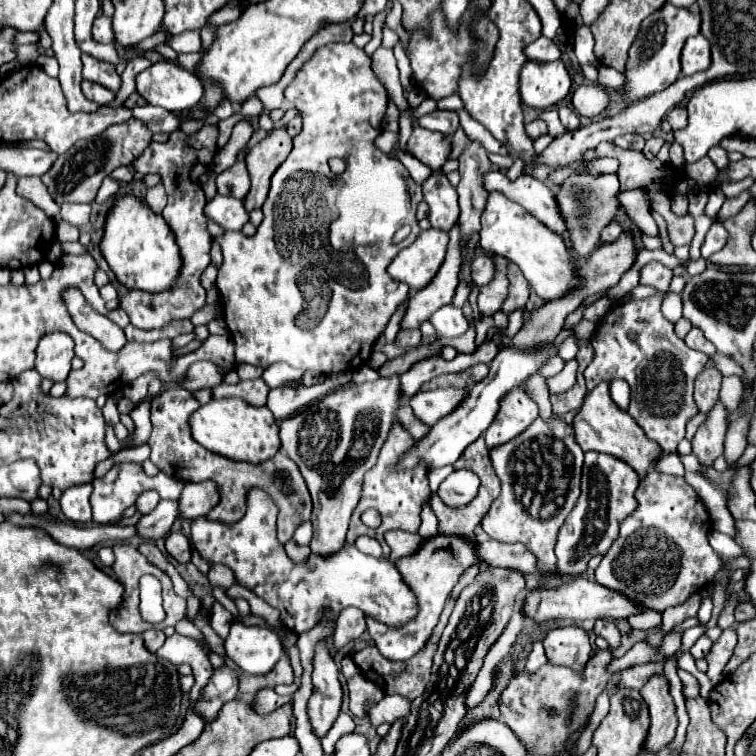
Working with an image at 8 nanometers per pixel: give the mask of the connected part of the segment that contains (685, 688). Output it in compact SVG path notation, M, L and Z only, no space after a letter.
M678 669L677 673L682 682L682 694L684 698L688 699L697 697L700 690L700 685L697 679L682 669Z

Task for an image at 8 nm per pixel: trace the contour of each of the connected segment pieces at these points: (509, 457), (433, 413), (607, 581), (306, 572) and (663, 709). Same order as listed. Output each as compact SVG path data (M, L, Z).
M538 416L520 438L504 442L504 446L494 446L490 460L502 482L502 494L484 516L482 530L494 540L524 544L538 558L538 572L554 574L556 536L580 496L584 452L574 438L572 426L558 416L550 416L548 420Z
M472 386L466 388L442 388L442 390L430 390L430 392L418 392L412 400L410 406L414 414L424 422L424 424L436 424L440 418L448 416L466 396Z
M648 470L644 480L640 480L636 500L638 508L620 522L620 534L594 574L598 584L624 594L640 608L664 612L706 588L720 568L720 556L708 544L710 514L684 478L656 470Z
M253 488L244 518L232 526L208 522L205 516L191 522L192 545L208 562L226 564L234 570L238 584L250 588L270 606L284 612L284 626L296 634L316 626L324 608L340 612L348 606L360 608L368 618L400 628L418 614L416 594L404 582L390 558L372 558L354 546L344 546L332 556L310 556L306 564L294 564L276 540L278 506L264 492Z
M652 674L652 678L648 678L648 682L640 688L640 694L650 708L652 720L648 740L642 752L660 750L674 738L678 726L674 698L670 696L670 684L664 674Z

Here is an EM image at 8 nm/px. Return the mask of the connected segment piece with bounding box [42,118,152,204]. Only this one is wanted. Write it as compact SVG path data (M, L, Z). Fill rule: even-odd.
M130 118L128 122L122 122L118 126L110 126L104 130L104 134L98 134L96 138L90 138L88 142L76 142L72 150L60 154L52 168L42 176L42 182L46 184L52 198L62 202L92 202L96 198L96 192L104 180L114 168L122 164L130 164L134 158L138 158L144 148L152 142L152 132L142 120Z

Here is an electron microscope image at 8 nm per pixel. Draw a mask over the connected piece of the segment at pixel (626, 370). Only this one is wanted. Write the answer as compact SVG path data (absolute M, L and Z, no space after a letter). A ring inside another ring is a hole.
M660 296L630 300L626 304L614 306L600 320L596 334L590 340L594 356L584 370L584 378L588 390L592 390L602 380L626 380L632 390L630 414L636 418L646 436L668 454L676 452L678 442L684 438L688 420L698 414L698 406L692 398L694 380L704 370L708 356L688 348L686 342L674 334L674 324L662 316L660 306Z

